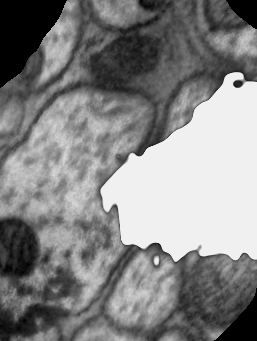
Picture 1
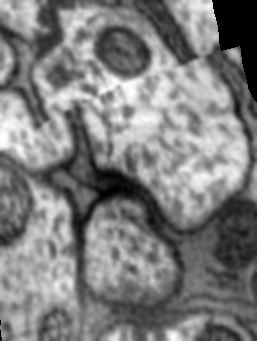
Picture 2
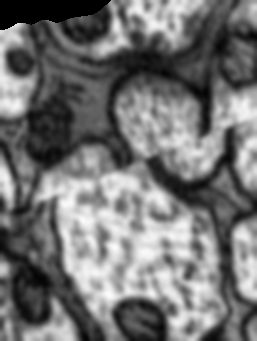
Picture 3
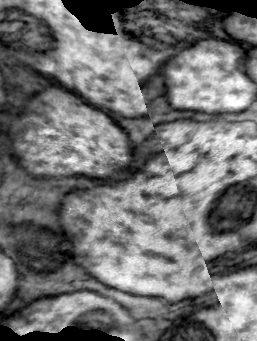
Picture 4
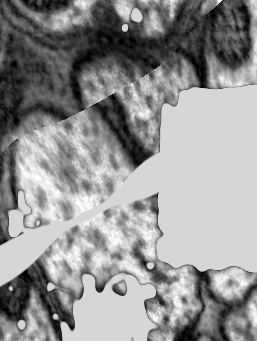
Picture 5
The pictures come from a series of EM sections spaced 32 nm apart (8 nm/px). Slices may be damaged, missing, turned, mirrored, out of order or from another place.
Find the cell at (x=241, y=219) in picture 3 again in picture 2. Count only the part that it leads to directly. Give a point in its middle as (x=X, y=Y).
(x=1, y=134)

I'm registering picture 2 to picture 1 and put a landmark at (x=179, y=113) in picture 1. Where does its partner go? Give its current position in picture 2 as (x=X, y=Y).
(x=156, y=252)

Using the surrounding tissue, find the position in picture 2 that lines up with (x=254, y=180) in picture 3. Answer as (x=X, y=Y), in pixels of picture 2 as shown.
(x=52, y=200)

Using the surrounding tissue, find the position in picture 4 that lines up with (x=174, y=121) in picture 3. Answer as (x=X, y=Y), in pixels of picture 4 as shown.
(x=63, y=121)

